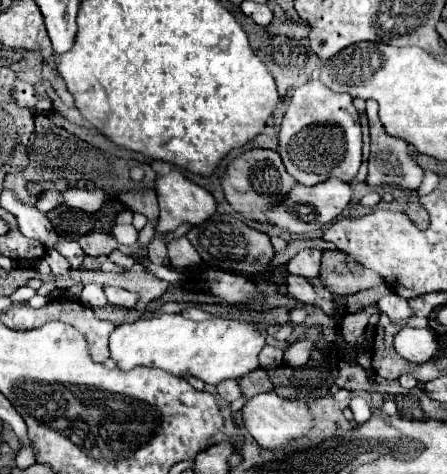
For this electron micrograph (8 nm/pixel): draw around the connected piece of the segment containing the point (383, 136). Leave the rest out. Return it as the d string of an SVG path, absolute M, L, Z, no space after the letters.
M376 100L366 102L366 114L368 114L368 124L370 124L370 138L372 138L372 148L370 148L370 160L368 160L368 176L366 184L374 188L400 188L400 190L418 190L424 178L424 170L412 162L408 156L408 144L400 138L392 138L390 134L384 132L380 120L378 120L378 104Z

